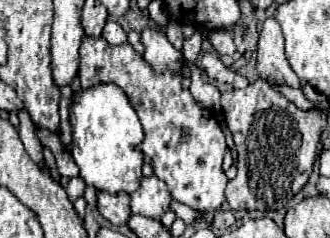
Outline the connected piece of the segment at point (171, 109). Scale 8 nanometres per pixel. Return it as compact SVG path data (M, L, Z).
M85 37L81 43L79 79L81 87L91 87L91 83L115 83L125 91L145 129L145 141L139 145L145 153L145 163L167 183L175 201L207 213L217 211L225 203L227 177L221 167L227 149L225 135L217 117L203 109L189 91L181 89L181 75L171 71L157 75L129 43L109 45L101 37Z

